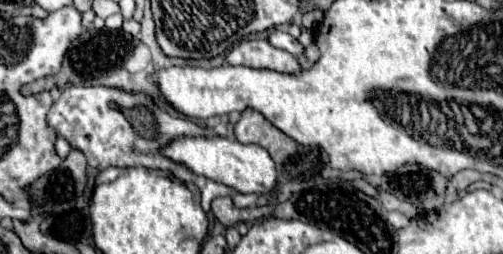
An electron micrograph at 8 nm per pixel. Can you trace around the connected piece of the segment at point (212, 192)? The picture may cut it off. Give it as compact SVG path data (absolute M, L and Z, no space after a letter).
M208 179L204 188L201 190L201 206L203 210L209 212L211 202L214 198L228 196L230 193L230 188L226 187L226 185Z

